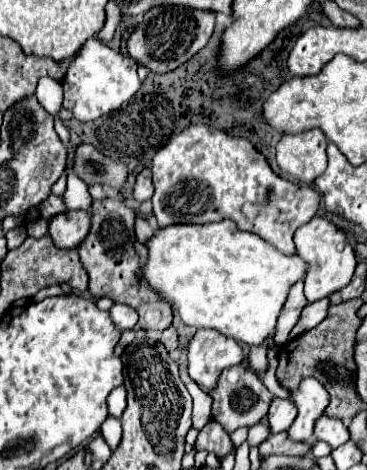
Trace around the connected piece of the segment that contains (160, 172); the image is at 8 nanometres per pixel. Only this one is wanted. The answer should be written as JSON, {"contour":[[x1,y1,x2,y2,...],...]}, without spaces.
{"contour":[[188,125,184,131,174,135,168,145,164,145,152,161,152,175,154,175,154,187,156,193,152,197,154,203,154,217,158,221,158,229,164,229,168,225,176,223,194,223,204,225,212,221,232,219,236,221,240,231,250,231,262,237,264,241,278,247,282,253,292,255,294,249,294,231,310,221,318,207,320,207,320,193,312,187,290,183,282,177,278,177,266,157,256,151,256,147,244,139,244,137,232,137,230,133,210,127,210,125]]}

